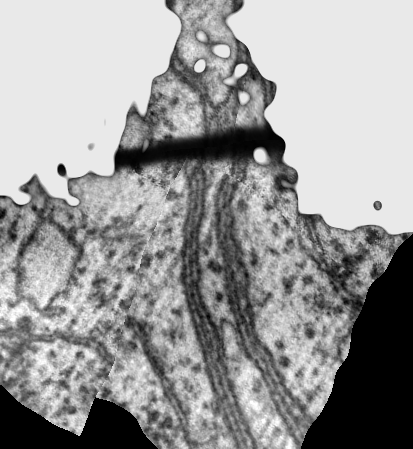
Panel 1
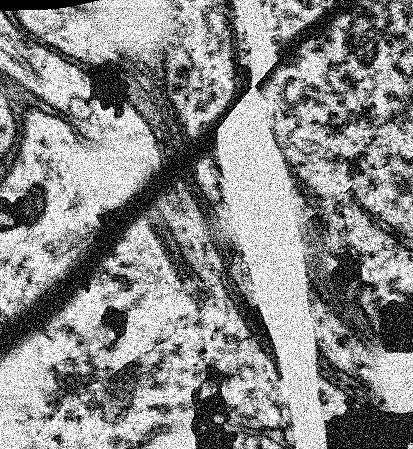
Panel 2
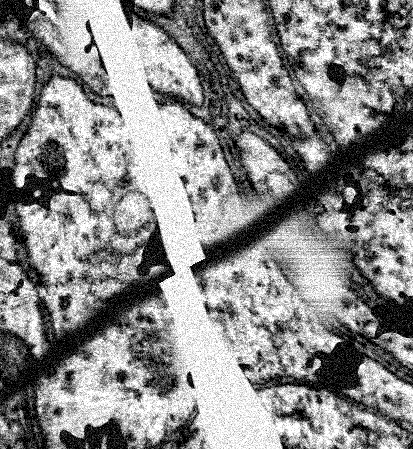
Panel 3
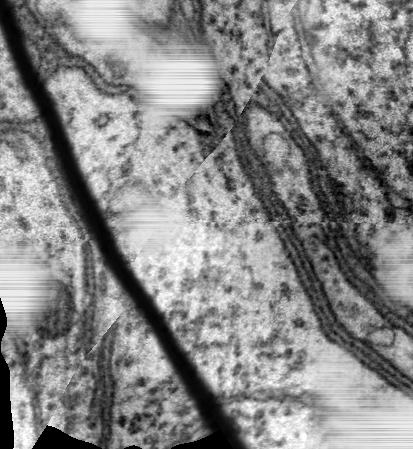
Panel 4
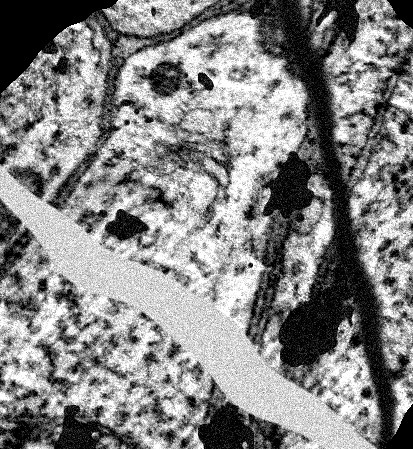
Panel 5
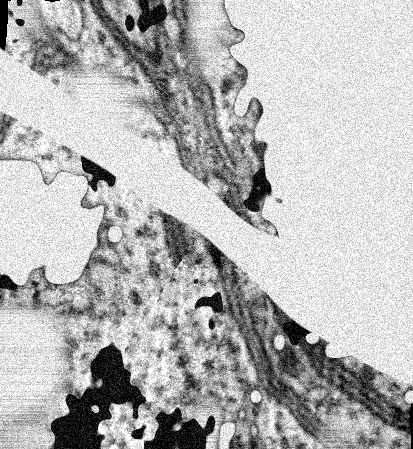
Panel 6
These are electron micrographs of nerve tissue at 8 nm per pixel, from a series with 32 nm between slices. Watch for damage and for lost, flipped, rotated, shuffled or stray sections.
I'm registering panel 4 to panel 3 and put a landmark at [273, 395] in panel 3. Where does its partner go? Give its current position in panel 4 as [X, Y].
[233, 410]

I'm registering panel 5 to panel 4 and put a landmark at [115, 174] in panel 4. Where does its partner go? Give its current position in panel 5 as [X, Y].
[215, 123]

